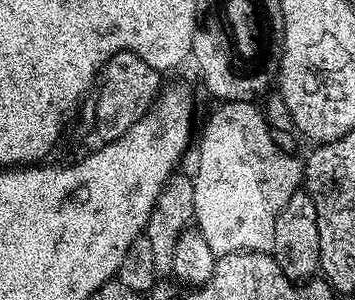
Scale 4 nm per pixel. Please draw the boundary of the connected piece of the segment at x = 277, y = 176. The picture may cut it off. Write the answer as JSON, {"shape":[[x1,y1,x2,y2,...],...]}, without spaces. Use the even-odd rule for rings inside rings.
{"shape":[[234,102,219,103,214,113,210,116,210,121,206,124,206,129,202,132,202,141,198,144,198,173,193,173,194,182,194,220,200,234,204,234,204,238,208,241,208,246,215,254,225,254,227,252,270,252,274,246,274,231,276,230,276,218,280,214,280,210,284,210,284,206,288,202,288,198,292,198,294,192,299,191,304,184,304,164,301,159,297,160,293,155,293,151,285,148,278,148,276,142,272,142,272,134,270,133,271,125,266,124,266,120,262,117,262,112,258,109,257,103]]}

